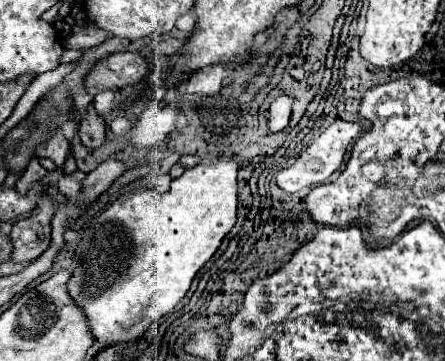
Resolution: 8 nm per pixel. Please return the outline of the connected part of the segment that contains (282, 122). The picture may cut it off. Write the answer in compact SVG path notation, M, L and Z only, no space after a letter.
M282 95L282 97L272 101L272 105L268 109L268 129L270 129L270 133L278 133L288 125L290 113L292 113L292 103L294 103L294 99L288 97L288 95Z

